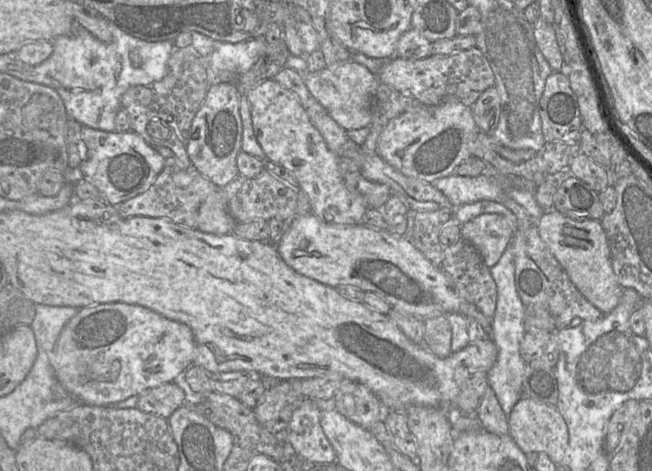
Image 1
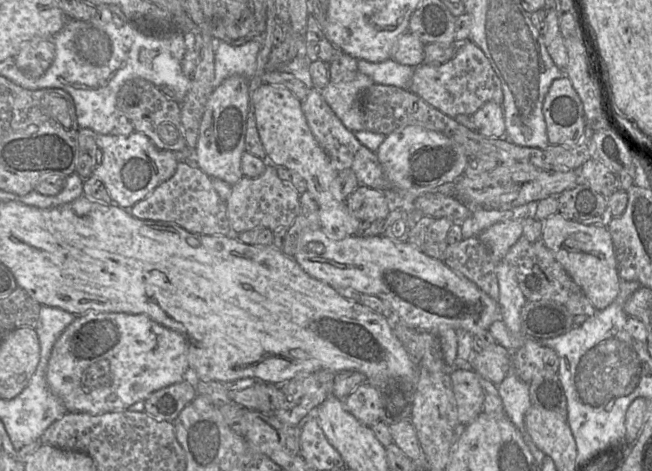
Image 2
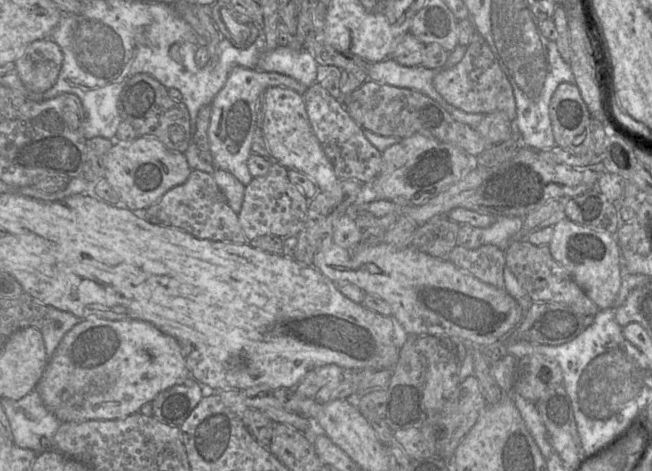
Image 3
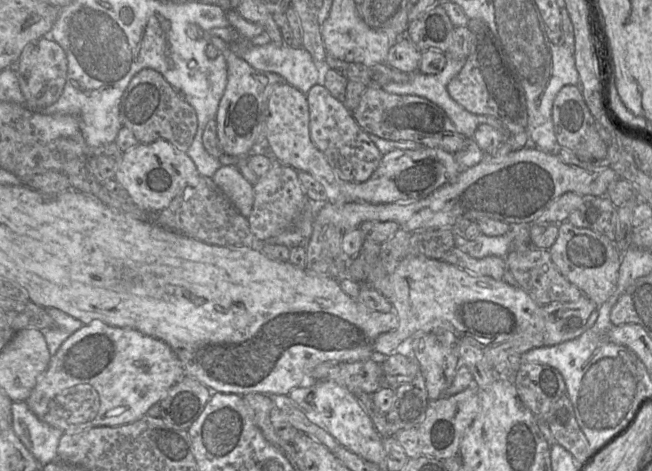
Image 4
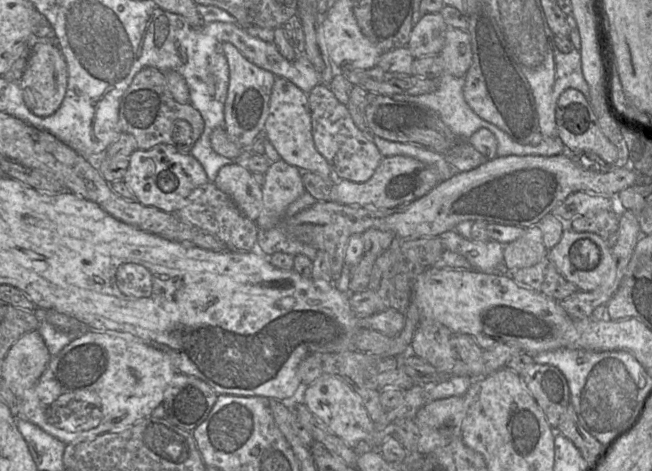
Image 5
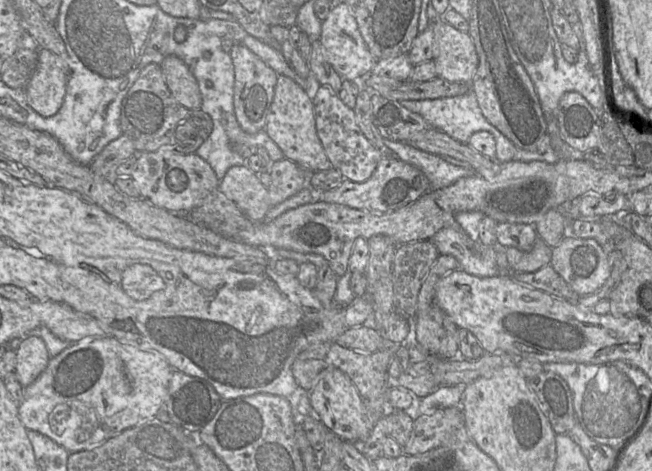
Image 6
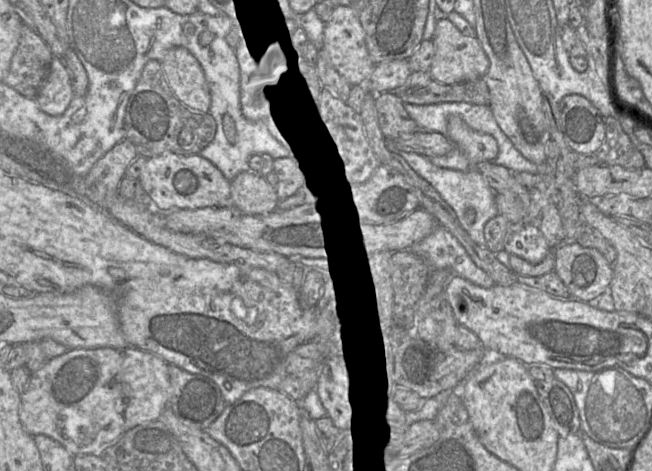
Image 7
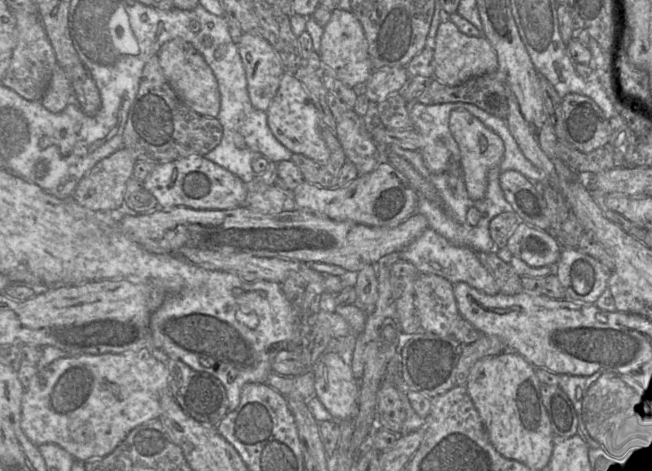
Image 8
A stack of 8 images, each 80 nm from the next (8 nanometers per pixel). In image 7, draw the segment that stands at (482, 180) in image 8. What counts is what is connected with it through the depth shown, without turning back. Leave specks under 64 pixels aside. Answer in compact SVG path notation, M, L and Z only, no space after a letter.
M457 115L449 117L447 137L464 153L472 166L484 161L494 161L498 156L496 139L473 130Z

